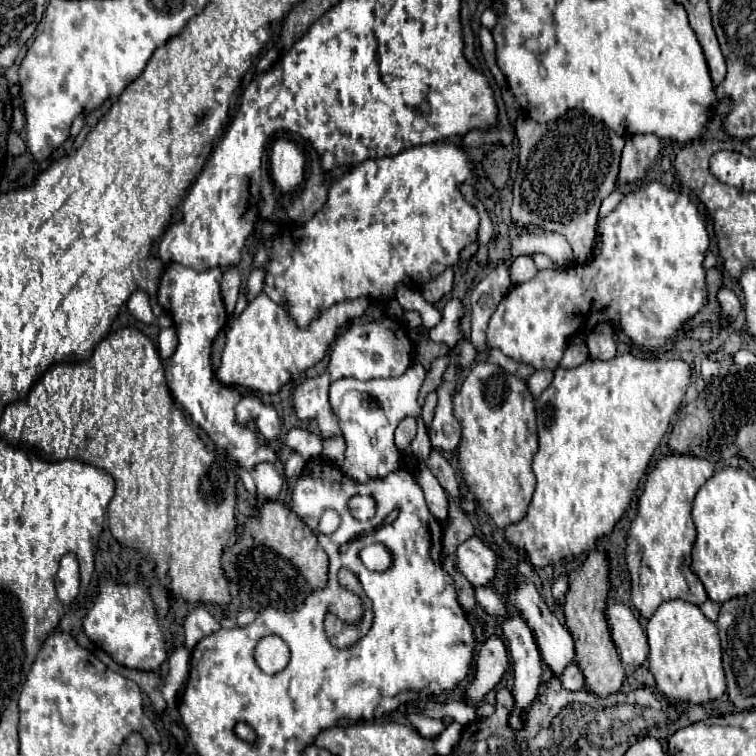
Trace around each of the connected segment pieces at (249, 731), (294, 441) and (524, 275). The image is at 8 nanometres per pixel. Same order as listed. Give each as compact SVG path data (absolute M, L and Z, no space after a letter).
M238 723L236 727L234 727L234 733L244 741L252 744L256 740L256 735L254 730L247 725L246 723Z
M292 428L286 436L285 445L300 453L304 457L304 461L310 459L318 459L322 453L322 441L320 437L308 433L308 431L301 428Z
M522 255L518 257L512 267L510 267L510 277L512 277L512 283L518 285L518 283L526 283L530 281L532 277L536 275L536 265L532 261L530 255Z

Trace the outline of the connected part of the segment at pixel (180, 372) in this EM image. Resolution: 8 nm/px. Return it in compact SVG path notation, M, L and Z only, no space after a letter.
M180 263L166 265L158 289L158 301L160 305L170 305L170 315L178 335L178 347L166 361L166 381L174 399L190 415L190 419L200 429L204 429L218 447L234 455L234 459L244 469L252 471L262 461L274 465L278 461L278 453L258 435L256 429L238 423L234 409L240 403L242 395L236 389L222 385L214 375L210 361L212 341L228 321L228 313L220 295L220 281L222 271L218 267L198 273L190 267L180 269Z

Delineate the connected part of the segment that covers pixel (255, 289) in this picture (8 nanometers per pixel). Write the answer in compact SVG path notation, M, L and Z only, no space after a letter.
M258 267L258 269L252 271L252 275L248 279L248 285L246 285L246 289L248 289L248 301L254 299L264 289L264 279L266 279L266 269L264 267Z

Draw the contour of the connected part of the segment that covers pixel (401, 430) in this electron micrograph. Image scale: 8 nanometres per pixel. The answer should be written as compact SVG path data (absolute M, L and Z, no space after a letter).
M402 419L400 425L396 427L396 447L404 451L416 435L416 419Z

